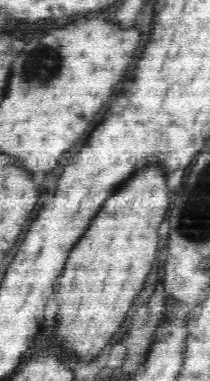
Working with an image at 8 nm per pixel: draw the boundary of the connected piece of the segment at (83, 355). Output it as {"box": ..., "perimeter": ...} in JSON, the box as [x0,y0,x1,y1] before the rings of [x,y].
{"box":[56,169,170,361],"perimeter":[[[146,169],[142,177],[132,179],[122,193],[114,193],[106,201],[106,209],[94,219],[90,233],[70,251],[60,277],[56,339],[80,361],[90,361],[104,347],[110,347],[110,337],[120,329],[120,323],[132,307],[130,303],[144,287],[144,279],[154,265],[160,240],[158,225],[166,219],[170,203],[168,181],[162,181],[158,169]]]}

